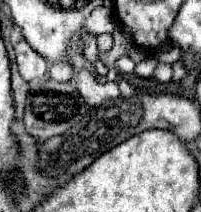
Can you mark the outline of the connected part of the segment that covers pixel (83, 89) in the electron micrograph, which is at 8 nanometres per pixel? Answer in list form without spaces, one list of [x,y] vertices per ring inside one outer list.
[[[86,68],[78,70],[74,82],[76,82],[76,88],[78,88],[80,96],[84,98],[84,102],[88,106],[102,104],[104,100],[112,100],[112,98],[116,98],[120,94],[116,82],[98,82],[92,76],[92,72],[86,70]]]

